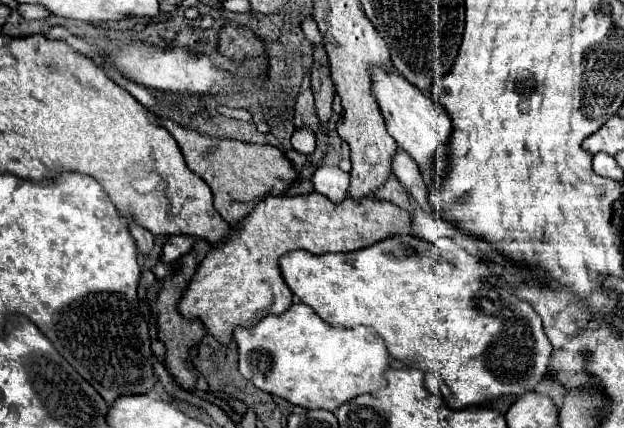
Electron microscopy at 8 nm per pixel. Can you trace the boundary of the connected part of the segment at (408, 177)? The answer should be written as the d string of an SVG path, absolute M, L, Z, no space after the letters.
M398 149L394 153L392 173L402 181L402 185L410 191L410 195L422 205L422 209L426 213L430 213L432 217L436 217L436 213L428 201L428 185L424 183L418 165L414 165L414 159L408 153L402 153L402 149Z

